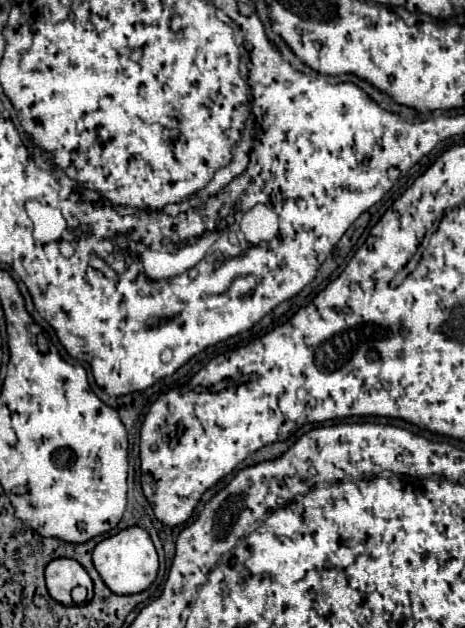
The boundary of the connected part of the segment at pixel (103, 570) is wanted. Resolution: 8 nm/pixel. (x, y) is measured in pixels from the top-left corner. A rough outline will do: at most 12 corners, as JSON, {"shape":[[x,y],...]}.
{"shape":[[146,530],[102,540],[92,562],[114,594],[138,594],[158,574]]}

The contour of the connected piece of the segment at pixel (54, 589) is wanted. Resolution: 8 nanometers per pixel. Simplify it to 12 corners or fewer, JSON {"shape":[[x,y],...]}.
{"shape":[[56,558],[46,566],[46,588],[56,602],[74,606],[70,590],[92,578],[76,560]]}

